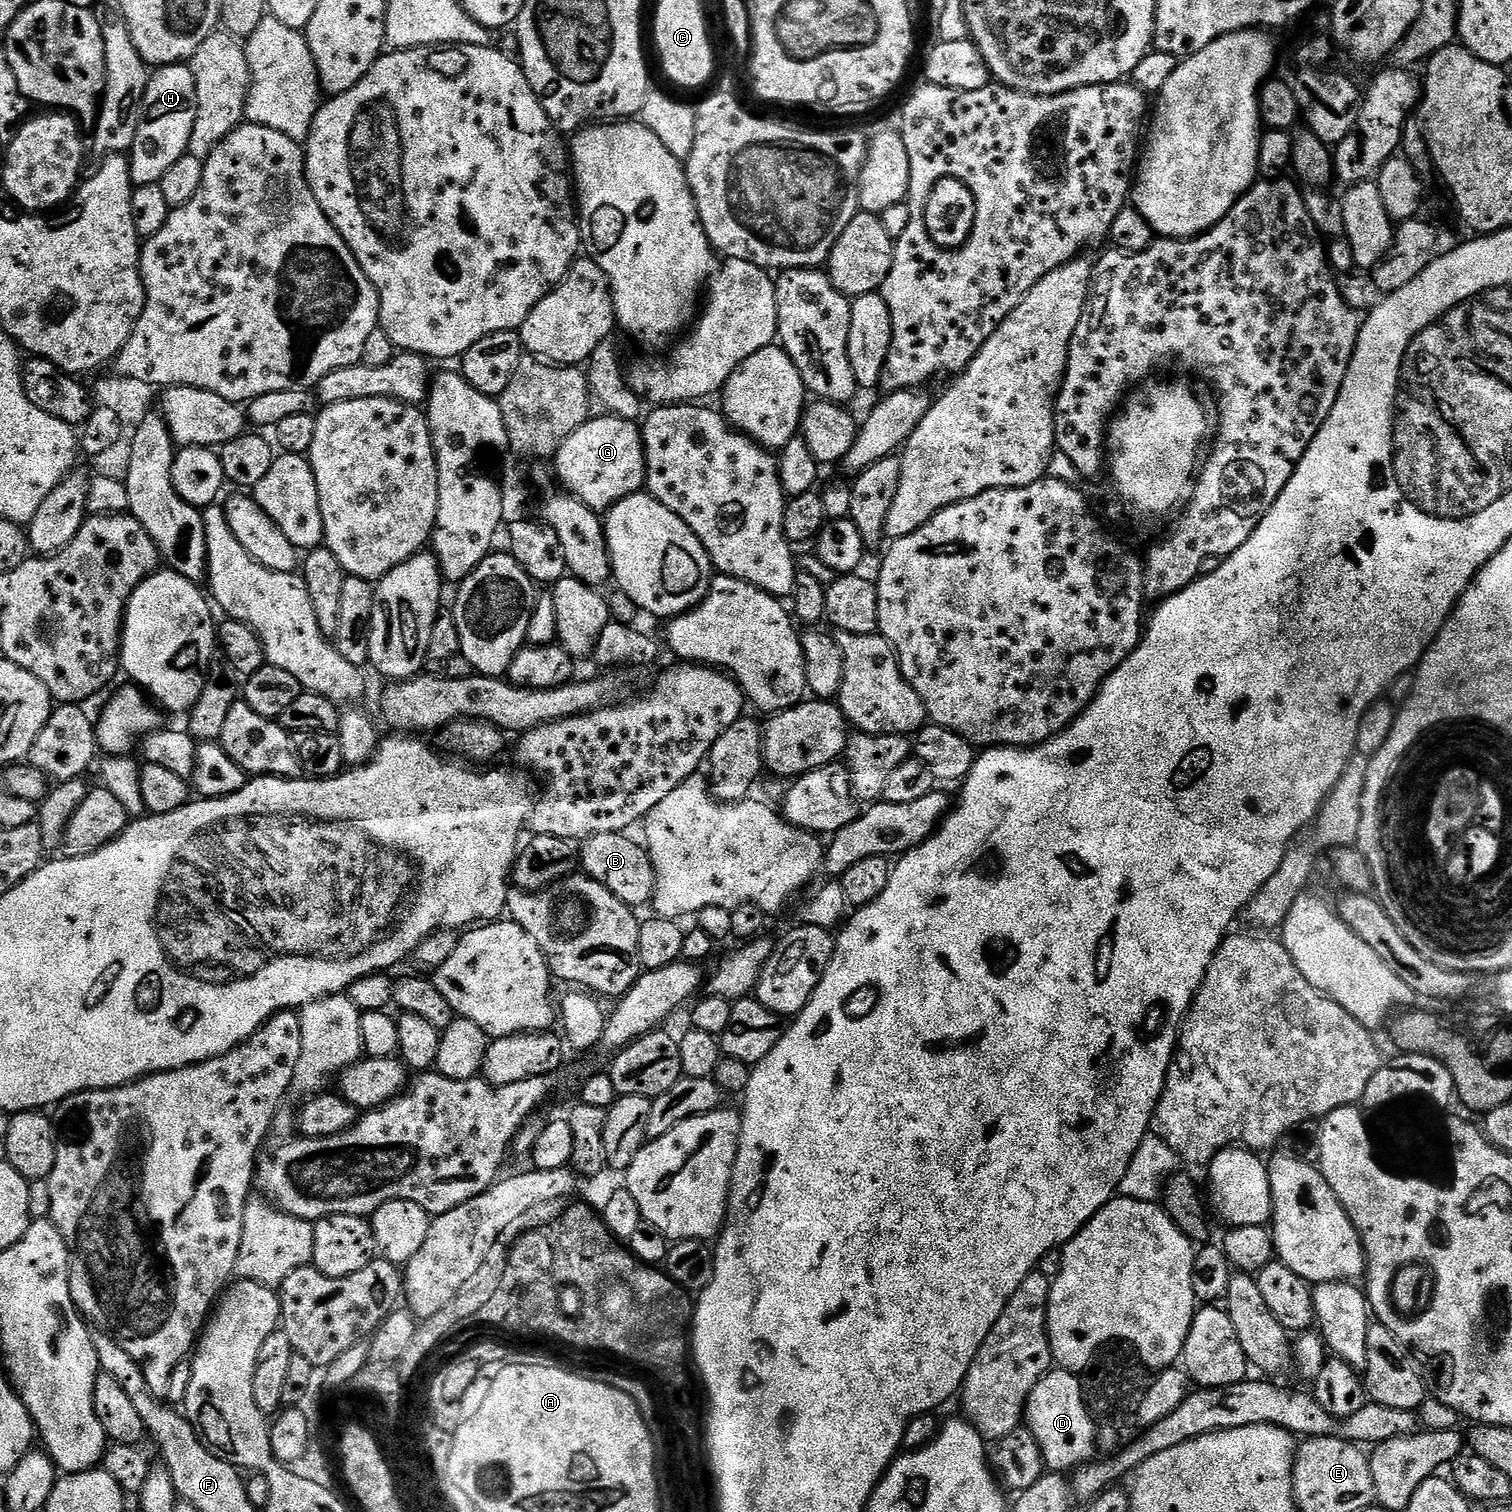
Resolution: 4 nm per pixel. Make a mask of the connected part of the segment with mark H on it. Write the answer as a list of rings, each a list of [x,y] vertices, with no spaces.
[[[163,65],[149,77],[138,109],[134,142],[128,151],[133,187],[159,183],[162,175],[179,158],[187,155],[194,118],[197,117],[196,108],[197,91],[189,65]]]

